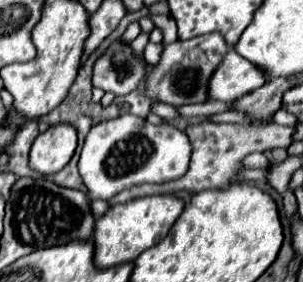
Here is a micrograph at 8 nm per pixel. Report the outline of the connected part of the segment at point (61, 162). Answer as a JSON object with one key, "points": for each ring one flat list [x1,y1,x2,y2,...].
{"points":[[71,123,51,125,39,133,29,153,29,165,41,175,61,171,73,157,77,147,77,129]]}

